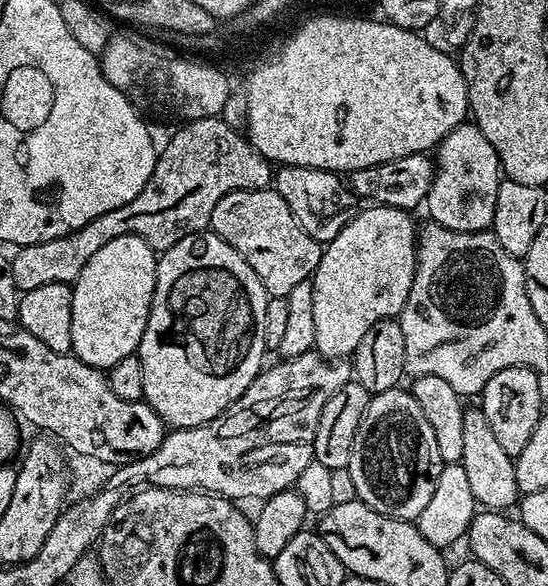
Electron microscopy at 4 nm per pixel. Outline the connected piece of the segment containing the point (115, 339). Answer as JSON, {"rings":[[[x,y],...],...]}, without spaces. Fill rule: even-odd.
{"rings":[[[137,237],[109,240],[71,286],[73,296],[73,344],[71,353],[85,364],[109,368],[117,360],[136,353],[143,325],[149,320],[153,289],[153,251]]]}

